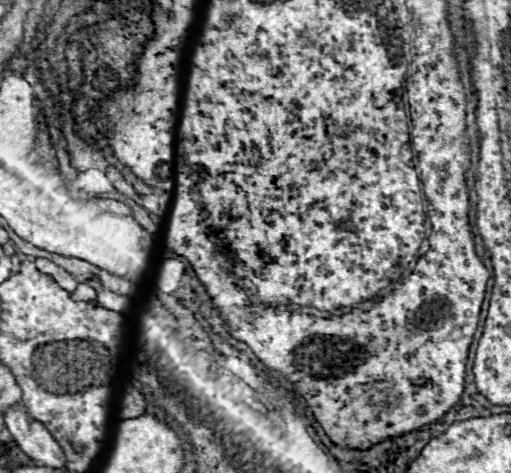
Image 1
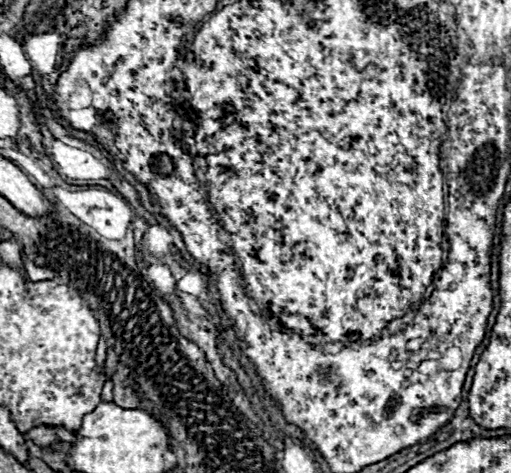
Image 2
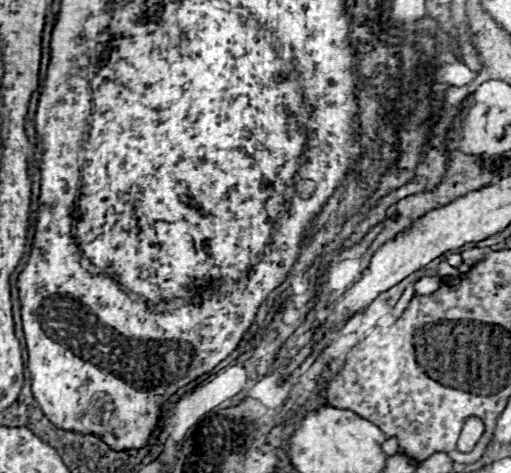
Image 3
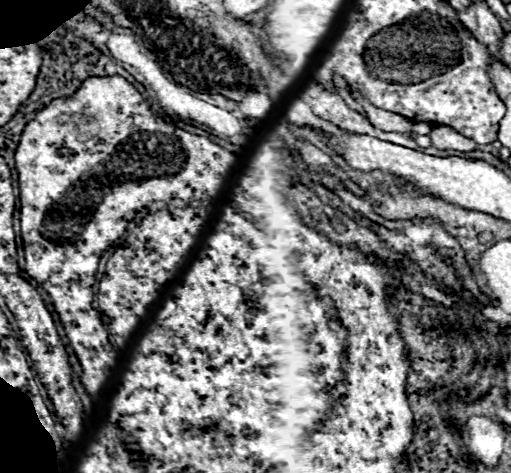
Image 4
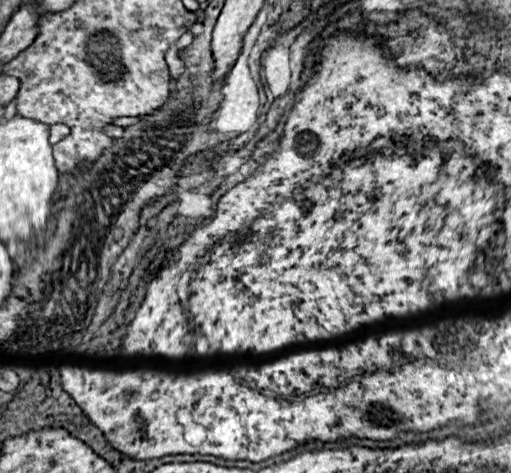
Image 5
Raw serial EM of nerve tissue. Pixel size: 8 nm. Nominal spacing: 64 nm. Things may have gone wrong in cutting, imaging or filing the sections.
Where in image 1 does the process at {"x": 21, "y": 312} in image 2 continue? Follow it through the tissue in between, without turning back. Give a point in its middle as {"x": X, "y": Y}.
{"x": 79, "y": 362}

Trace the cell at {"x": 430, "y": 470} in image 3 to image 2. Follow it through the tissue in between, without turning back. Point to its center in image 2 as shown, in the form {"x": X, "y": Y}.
{"x": 44, "y": 436}

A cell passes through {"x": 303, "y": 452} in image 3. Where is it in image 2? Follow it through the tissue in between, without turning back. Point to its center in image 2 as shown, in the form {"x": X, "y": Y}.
{"x": 127, "y": 446}

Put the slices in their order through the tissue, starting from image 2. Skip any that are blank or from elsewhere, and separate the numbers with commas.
2, 5, 1, 4, 3

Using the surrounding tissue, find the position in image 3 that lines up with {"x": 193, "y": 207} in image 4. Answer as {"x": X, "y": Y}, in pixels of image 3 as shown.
{"x": 191, "y": 305}

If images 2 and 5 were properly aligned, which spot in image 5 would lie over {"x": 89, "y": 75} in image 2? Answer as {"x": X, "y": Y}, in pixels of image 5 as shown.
{"x": 368, "y": 48}

